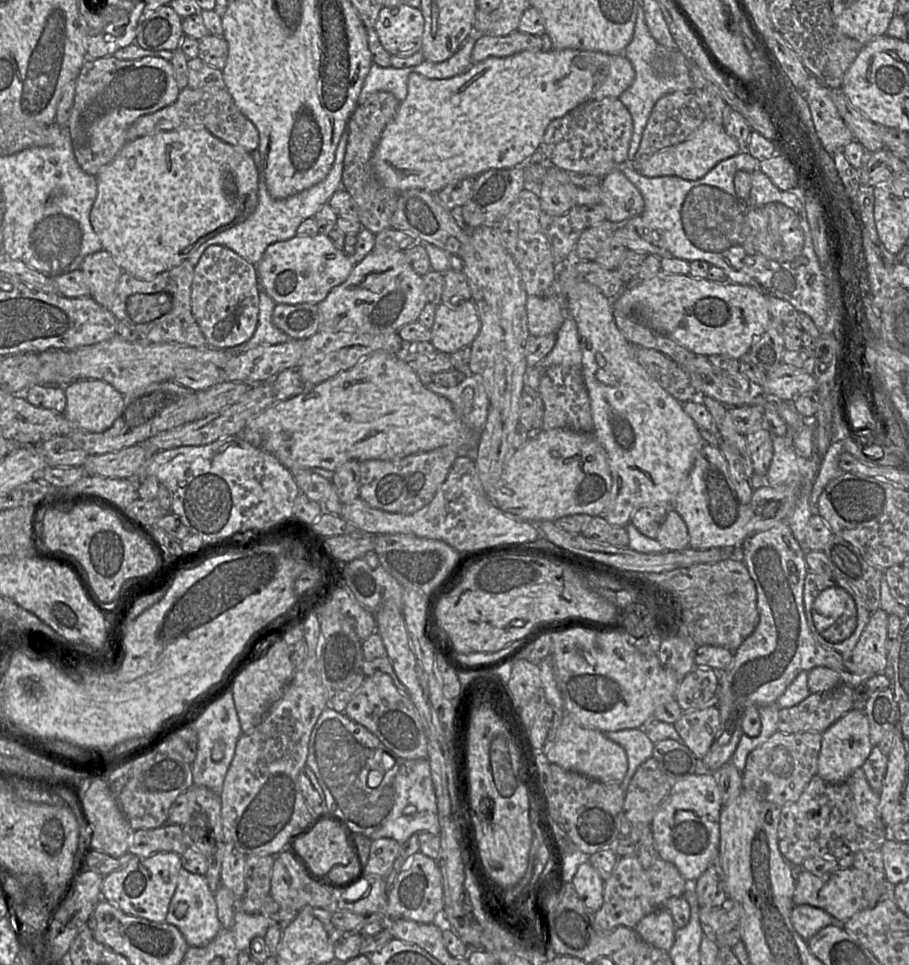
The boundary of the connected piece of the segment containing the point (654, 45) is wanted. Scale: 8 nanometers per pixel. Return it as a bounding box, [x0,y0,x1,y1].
[618,9,692,164]

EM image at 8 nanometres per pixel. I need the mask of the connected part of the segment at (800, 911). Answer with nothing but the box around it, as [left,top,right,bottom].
[791,904,837,941]

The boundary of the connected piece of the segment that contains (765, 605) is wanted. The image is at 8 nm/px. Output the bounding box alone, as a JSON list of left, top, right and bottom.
[700,521,873,772]

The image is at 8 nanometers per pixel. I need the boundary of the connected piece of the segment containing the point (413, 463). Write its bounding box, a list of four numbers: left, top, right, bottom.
[358,446,463,515]

